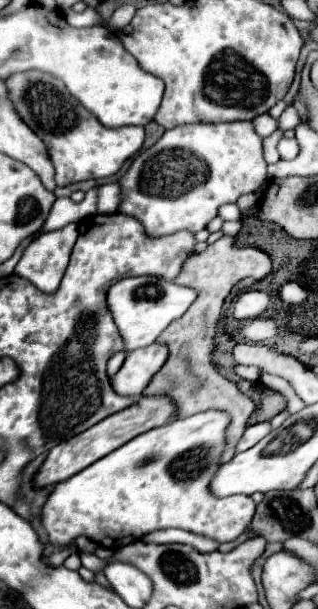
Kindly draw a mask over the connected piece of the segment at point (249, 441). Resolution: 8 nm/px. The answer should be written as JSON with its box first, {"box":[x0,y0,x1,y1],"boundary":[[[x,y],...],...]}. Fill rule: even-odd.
{"box":[236,422,270,452],"boundary":[[[258,422],[254,426],[248,426],[242,434],[242,438],[238,440],[238,446],[236,446],[236,452],[244,452],[248,448],[252,448],[254,444],[258,444],[266,434],[270,432],[270,422]]]}

